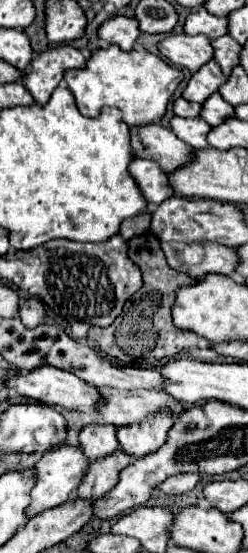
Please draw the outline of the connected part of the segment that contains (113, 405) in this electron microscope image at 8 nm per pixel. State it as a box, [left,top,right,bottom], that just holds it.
[95,387,181,427]

